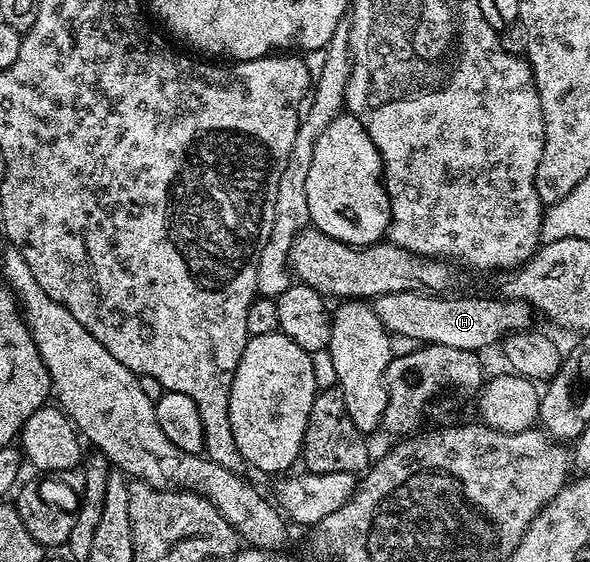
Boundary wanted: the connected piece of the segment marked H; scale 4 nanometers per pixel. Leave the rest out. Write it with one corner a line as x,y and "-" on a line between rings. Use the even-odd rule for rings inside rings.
423,291
383,294
372,301
379,322
394,337
406,336
422,345
455,346
459,350
480,353
496,340
504,341
510,334
521,334
535,319
535,313
521,300
487,300
481,296
453,296
-
508,332
513,332
509,333
-
505,336
505,337
504,337

